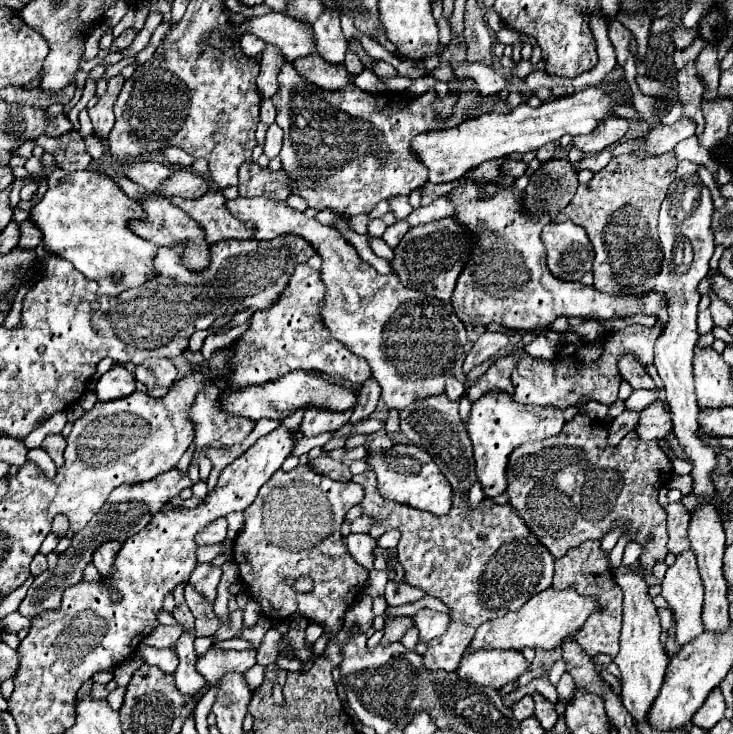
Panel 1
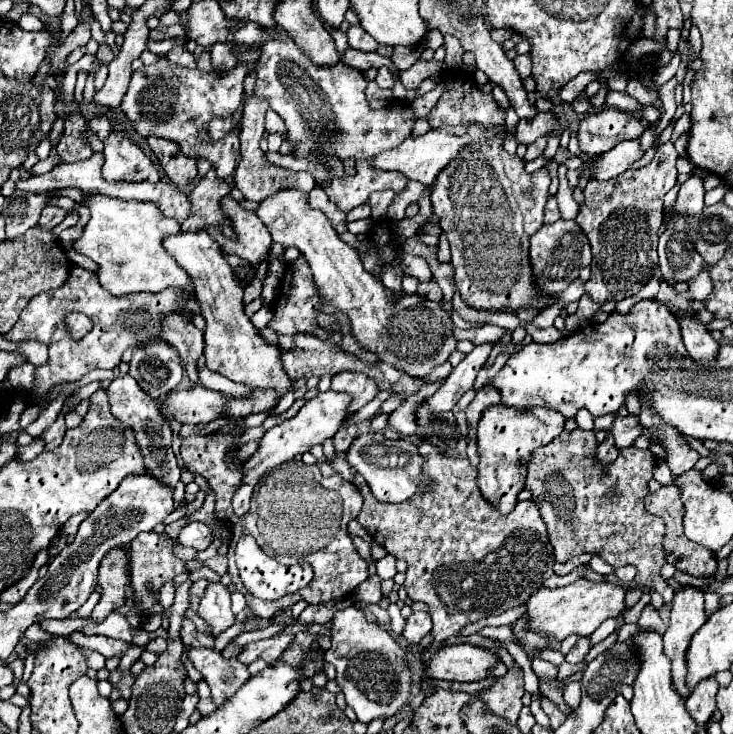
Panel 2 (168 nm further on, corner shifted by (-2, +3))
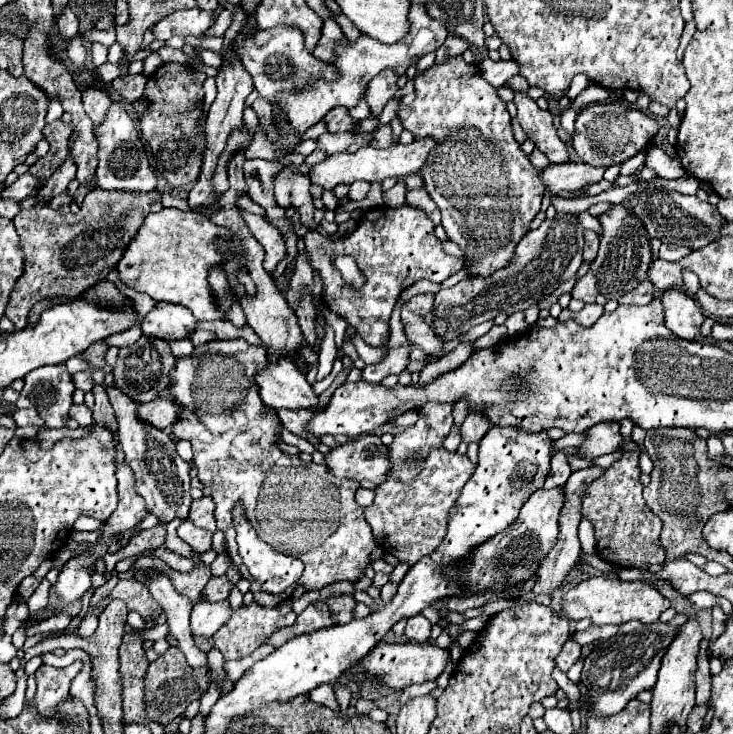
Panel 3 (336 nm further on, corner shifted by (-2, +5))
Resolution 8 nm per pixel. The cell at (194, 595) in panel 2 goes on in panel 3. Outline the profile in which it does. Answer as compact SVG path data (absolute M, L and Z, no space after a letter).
M226 575L212 577L212 579L206 583L206 587L204 587L204 591L206 591L206 601L222 601L222 599L228 599L232 587L234 587L234 585L228 581Z

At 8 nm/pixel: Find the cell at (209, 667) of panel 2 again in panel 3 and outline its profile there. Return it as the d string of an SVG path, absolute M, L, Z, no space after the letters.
M134 563L130 567L130 571L134 573L134 577L148 587L150 595L154 597L154 601L162 607L162 611L168 617L168 625L170 625L170 635L174 635L180 641L180 651L186 655L188 665L192 667L208 667L208 659L206 653L202 653L190 633L190 613L192 613L192 601L180 593L176 593L176 589L172 587L172 581L158 569L136 569Z

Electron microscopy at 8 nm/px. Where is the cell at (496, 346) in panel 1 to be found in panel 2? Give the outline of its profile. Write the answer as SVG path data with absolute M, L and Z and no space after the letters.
M482 343L482 345L474 347L474 351L468 353L458 367L454 367L454 371L450 373L450 377L428 399L428 403L430 403L430 407L432 407L434 413L442 413L442 411L454 409L454 405L458 403L458 399L462 397L462 393L468 391L474 385L474 379L476 379L478 371L482 369L484 361L488 359L492 347L494 347L492 343Z

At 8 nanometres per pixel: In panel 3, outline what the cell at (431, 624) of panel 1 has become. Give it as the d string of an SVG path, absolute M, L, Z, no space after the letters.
M416 615L416 617L410 617L410 619L408 619L404 635L406 635L408 641L424 643L424 641L428 641L428 637L430 637L430 629L432 629L430 621L428 621L424 615Z

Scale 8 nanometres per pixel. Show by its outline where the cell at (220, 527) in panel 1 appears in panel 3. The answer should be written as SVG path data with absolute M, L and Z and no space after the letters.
M184 519L178 527L178 537L188 543L196 553L202 553L206 549L212 547L212 533L206 529L198 529L194 527L194 523L190 519Z

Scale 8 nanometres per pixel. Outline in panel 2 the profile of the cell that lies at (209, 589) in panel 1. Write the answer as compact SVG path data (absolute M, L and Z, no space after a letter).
M220 581L208 583L206 593L200 599L198 615L208 621L214 635L220 635L234 623L234 613L230 611L230 593Z

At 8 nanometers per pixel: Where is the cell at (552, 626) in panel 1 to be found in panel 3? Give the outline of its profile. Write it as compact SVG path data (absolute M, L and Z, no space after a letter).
M592 577L588 581L582 581L578 587L570 589L566 593L560 615L566 615L568 619L576 619L576 621L590 617L592 625L622 625L630 619L638 619L642 623L652 623L668 607L670 607L670 601L666 597L662 597L660 591L652 583Z

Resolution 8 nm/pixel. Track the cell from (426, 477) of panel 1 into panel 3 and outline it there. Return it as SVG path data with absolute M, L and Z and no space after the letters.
M360 435L358 439L334 447L326 455L324 465L330 469L332 475L340 479L368 479L380 485L386 479L386 471L390 469L386 451L388 449L382 445L380 437Z

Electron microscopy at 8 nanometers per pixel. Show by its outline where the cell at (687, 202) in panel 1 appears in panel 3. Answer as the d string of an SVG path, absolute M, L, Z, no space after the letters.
M662 245L660 247L660 259L664 259L664 261L680 261L686 255L690 255L688 247L676 247L676 245Z

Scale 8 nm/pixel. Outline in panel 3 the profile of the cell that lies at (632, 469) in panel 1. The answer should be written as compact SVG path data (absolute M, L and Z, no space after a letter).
M640 449L624 453L618 463L612 463L602 477L590 483L582 499L582 515L594 523L598 547L608 555L602 559L616 567L642 567L646 563L662 563L662 559L666 559L666 553L660 547L662 523L648 509L642 497L642 483L638 481L638 455Z

